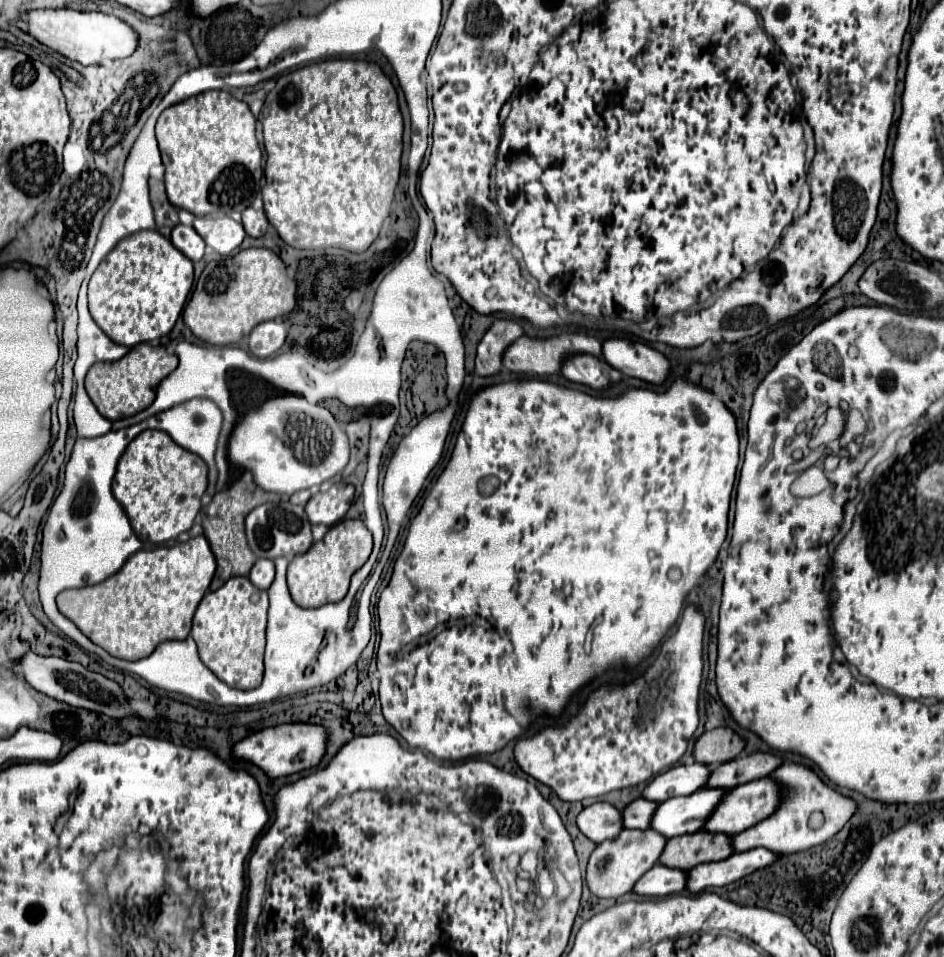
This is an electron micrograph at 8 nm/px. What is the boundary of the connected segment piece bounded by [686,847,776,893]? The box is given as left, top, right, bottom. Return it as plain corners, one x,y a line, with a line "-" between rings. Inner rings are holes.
758,847
752,851
734,853
724,861
702,863
688,871
686,889
690,893
702,893
708,887
724,887
728,883
742,879
744,875
750,875
756,869
770,865
774,859
776,859
776,855
772,851

